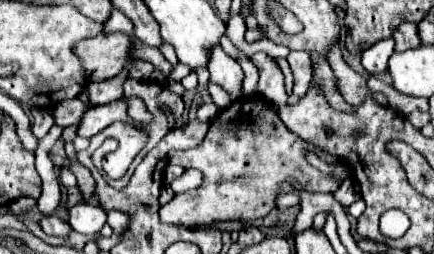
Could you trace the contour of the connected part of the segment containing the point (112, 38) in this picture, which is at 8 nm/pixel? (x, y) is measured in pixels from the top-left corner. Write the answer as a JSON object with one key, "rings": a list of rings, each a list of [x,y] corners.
{"rings":[[[122,32],[98,34],[74,44],[74,54],[78,56],[84,76],[90,82],[102,82],[116,76],[130,52],[130,36]]]}

